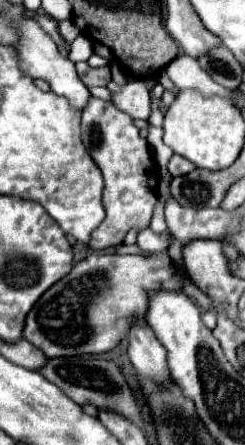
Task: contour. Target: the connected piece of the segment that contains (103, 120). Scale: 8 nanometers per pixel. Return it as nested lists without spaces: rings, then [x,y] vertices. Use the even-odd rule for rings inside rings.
[[[92,97],[82,113],[82,143],[88,147],[88,155],[100,167],[104,175],[104,209],[106,217],[100,227],[92,233],[92,249],[110,249],[122,245],[130,229],[146,229],[150,225],[154,205],[156,205],[156,185],[158,185],[158,167],[150,145],[140,137],[138,129],[132,123],[132,117],[112,103]],[[98,127],[98,129],[94,129]],[[96,131],[96,133],[94,133]],[[98,135],[98,137],[96,137]]]

